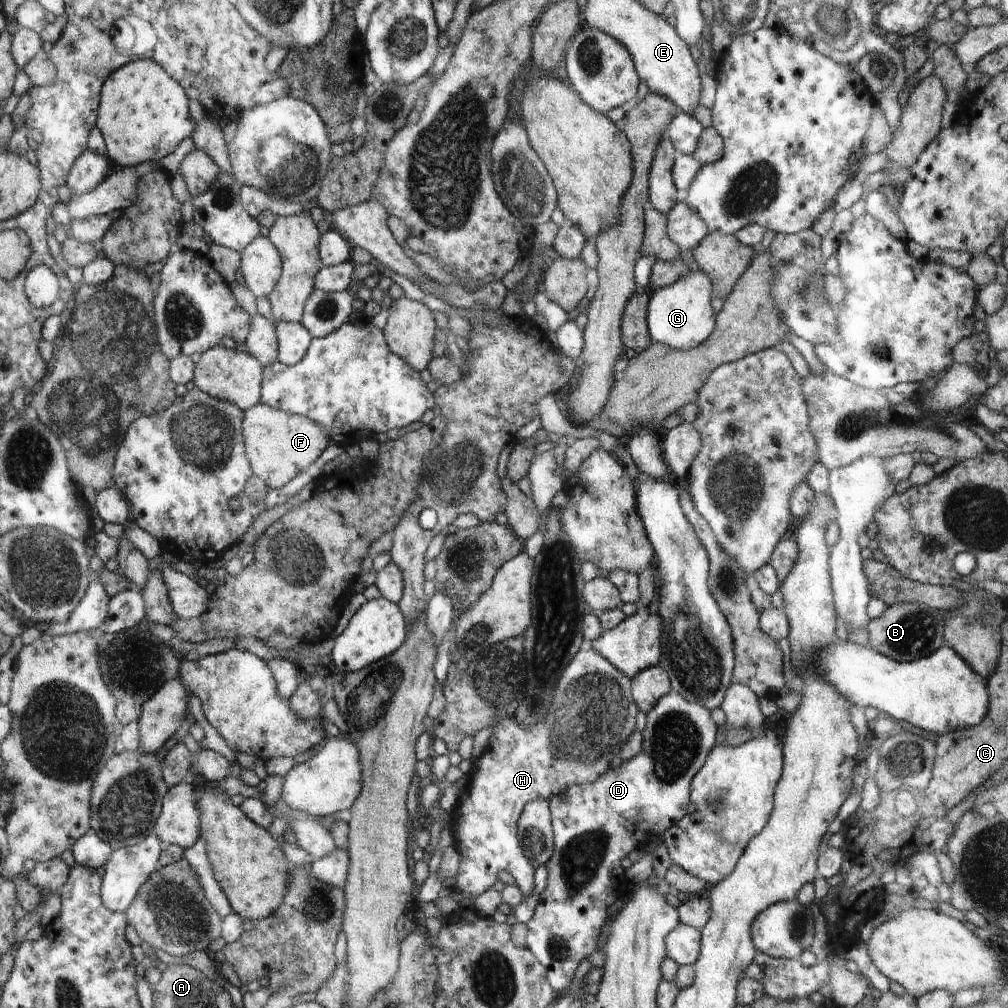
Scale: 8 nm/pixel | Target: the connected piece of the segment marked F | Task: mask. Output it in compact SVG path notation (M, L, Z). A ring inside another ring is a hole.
M261 402L252 409L246 410L246 414L244 414L244 444L246 444L246 456L250 459L255 476L264 480L270 489L282 489L291 481L291 478L316 462L316 459L330 444L330 440L324 434L322 427L312 422L308 417L293 415Z

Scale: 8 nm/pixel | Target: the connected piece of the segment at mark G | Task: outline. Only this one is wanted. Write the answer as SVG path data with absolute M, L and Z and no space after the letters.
M691 270L683 274L674 284L650 290L650 300L647 306L647 325L654 343L669 346L674 350L688 350L698 346L704 339L707 339L715 329L715 313L710 301L713 294L711 278L702 270Z

